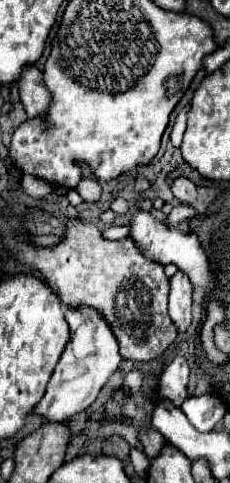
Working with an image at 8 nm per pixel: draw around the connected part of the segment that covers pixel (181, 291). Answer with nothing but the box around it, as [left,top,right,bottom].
[168,272,192,332]

